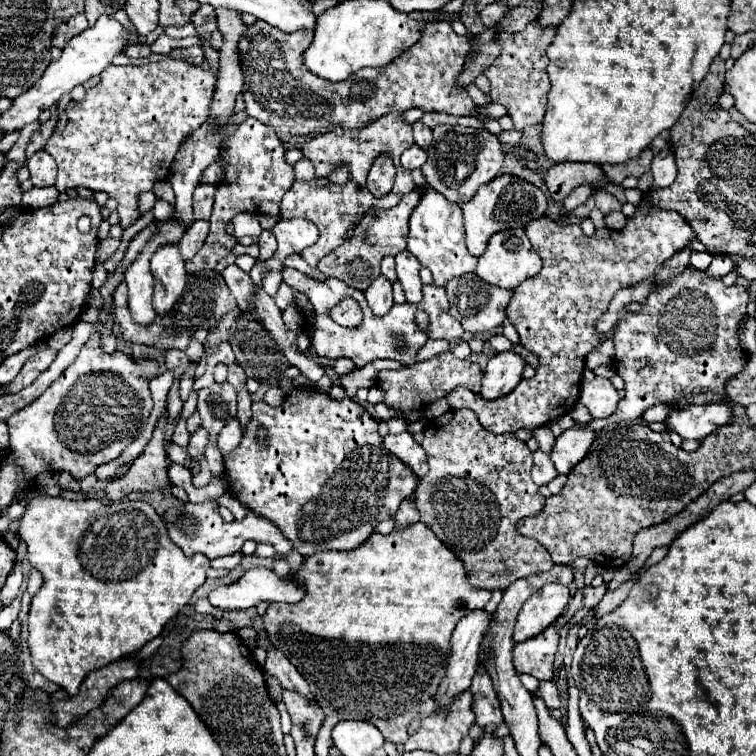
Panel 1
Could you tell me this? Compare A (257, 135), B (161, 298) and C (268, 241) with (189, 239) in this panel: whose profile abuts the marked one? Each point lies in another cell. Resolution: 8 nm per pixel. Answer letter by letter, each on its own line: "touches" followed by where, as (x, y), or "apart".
A: touches (203, 243)
B: touches (180, 253)
C: apart

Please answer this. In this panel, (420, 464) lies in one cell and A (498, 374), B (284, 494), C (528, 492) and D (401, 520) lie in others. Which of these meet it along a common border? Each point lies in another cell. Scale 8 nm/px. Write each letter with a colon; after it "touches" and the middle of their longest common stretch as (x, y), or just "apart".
A: apart
B: touches (399, 459)
C: touches (426, 459)
D: apart

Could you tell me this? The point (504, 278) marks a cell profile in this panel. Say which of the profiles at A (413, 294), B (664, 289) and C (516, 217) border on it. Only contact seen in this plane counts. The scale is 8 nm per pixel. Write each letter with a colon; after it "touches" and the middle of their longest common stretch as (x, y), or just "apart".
A: apart
B: apart
C: touches (495, 233)

